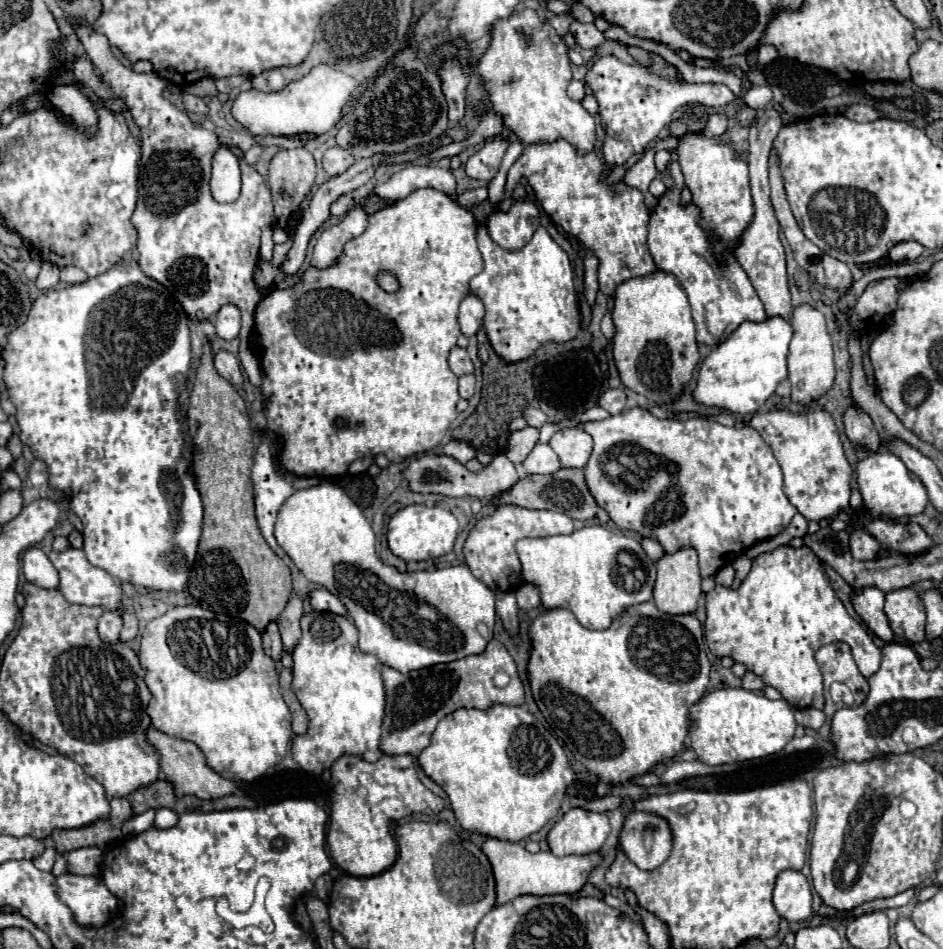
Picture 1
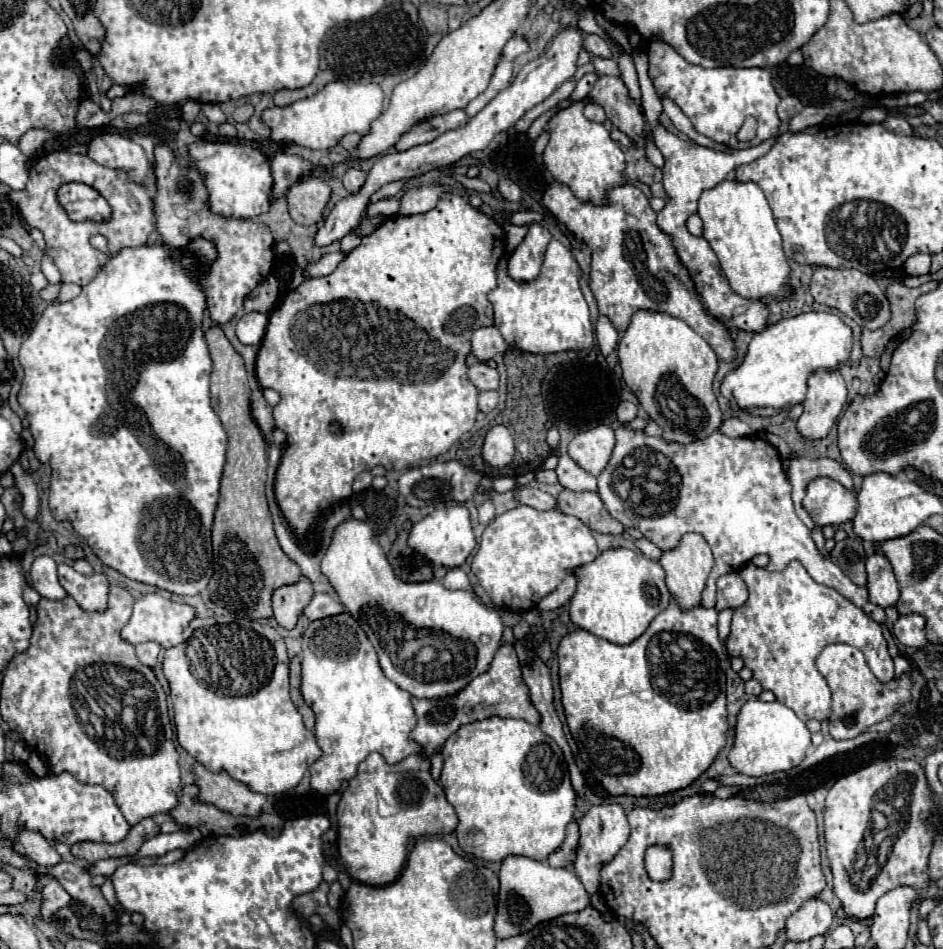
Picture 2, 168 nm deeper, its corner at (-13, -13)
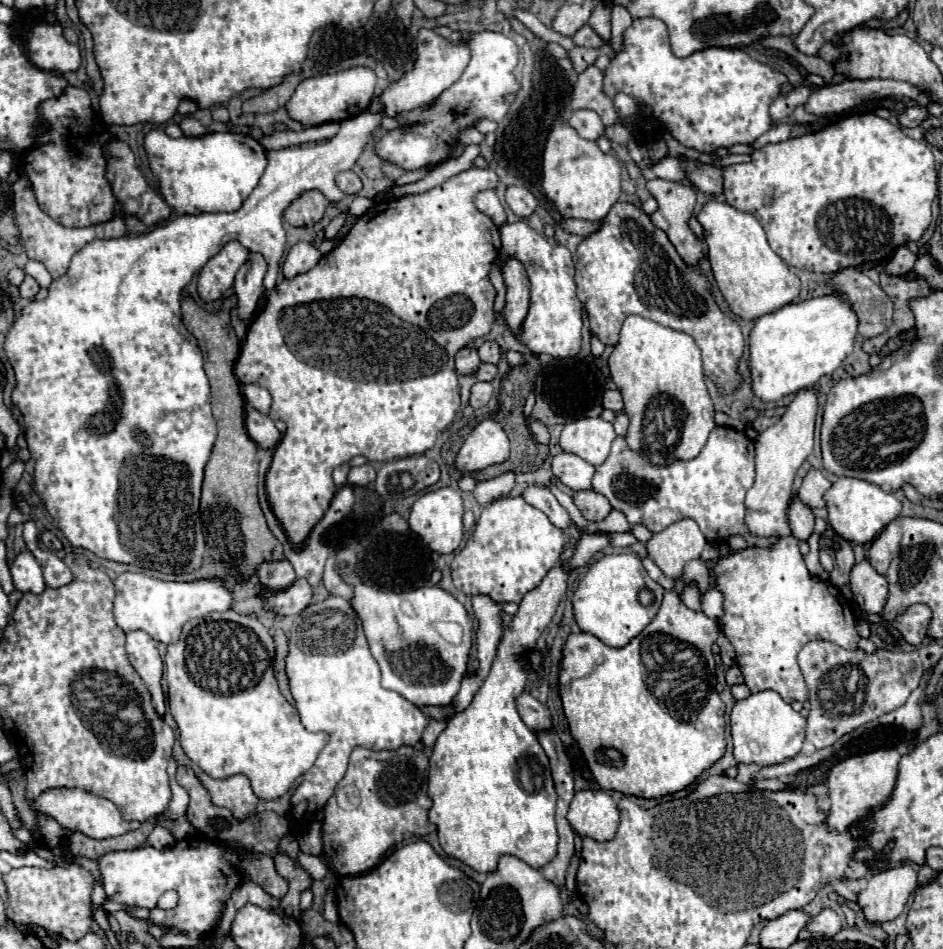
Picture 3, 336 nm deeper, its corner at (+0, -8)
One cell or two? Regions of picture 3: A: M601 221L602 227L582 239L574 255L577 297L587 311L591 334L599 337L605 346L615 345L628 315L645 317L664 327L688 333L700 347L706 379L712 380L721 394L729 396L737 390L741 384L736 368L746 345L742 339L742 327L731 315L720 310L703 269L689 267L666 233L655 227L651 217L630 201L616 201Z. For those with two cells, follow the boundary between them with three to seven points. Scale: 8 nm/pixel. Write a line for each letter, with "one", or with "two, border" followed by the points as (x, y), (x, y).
A: one

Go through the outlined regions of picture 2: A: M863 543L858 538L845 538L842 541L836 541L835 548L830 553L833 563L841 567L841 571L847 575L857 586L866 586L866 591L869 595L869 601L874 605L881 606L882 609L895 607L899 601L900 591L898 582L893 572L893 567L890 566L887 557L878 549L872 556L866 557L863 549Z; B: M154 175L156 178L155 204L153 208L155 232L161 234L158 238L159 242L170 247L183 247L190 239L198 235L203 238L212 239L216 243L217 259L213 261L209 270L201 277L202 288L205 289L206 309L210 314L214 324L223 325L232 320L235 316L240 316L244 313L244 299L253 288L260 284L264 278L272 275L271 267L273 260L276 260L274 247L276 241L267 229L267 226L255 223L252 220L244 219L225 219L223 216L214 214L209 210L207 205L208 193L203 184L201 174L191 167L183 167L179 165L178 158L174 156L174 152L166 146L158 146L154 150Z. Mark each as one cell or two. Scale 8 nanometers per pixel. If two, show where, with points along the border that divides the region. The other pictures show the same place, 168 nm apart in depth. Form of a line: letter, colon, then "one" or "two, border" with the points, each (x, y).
A: two, border (866, 557), (865, 571), (866, 585)
B: one

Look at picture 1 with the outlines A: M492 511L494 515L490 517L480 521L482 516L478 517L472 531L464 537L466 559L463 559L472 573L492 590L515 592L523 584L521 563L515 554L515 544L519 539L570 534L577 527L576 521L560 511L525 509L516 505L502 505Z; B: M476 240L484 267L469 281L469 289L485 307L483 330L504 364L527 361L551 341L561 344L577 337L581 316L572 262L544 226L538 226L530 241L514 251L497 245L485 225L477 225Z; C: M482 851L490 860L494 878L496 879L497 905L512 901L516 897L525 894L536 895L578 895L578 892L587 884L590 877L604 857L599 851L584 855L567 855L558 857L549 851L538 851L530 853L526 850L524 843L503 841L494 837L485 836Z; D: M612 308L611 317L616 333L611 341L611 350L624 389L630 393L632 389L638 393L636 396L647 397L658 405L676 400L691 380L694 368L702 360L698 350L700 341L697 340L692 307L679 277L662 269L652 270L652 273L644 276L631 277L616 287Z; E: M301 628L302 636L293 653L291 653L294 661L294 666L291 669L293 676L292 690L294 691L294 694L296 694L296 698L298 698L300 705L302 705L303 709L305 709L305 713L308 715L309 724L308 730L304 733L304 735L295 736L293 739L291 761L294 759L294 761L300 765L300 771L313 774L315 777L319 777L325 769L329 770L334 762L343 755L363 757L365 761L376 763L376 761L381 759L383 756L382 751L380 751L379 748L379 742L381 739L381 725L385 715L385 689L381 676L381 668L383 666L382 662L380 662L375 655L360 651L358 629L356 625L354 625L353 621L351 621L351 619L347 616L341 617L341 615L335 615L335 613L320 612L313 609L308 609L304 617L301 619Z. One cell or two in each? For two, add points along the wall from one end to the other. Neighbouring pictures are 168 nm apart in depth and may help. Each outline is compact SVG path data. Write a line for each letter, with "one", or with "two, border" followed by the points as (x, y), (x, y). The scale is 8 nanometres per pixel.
A: one
B: one
C: one
D: one
E: one

